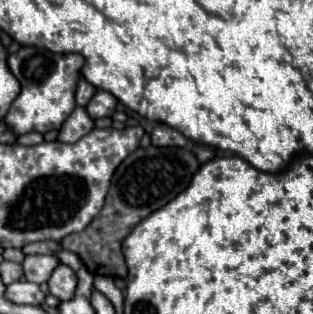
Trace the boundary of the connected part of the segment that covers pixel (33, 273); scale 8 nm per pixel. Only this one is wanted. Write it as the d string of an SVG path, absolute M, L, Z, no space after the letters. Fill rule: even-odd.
M25 256L21 266L23 266L25 278L29 282L43 284L49 280L49 276L57 264L59 264L59 260L55 256Z

